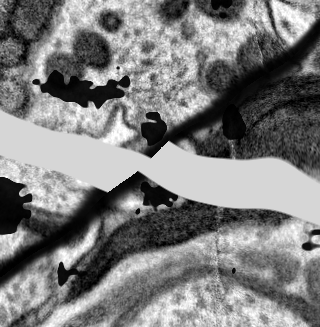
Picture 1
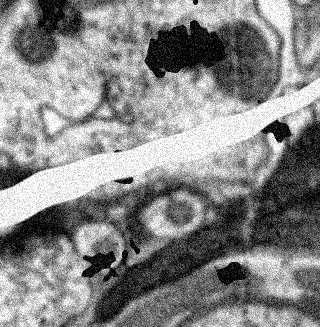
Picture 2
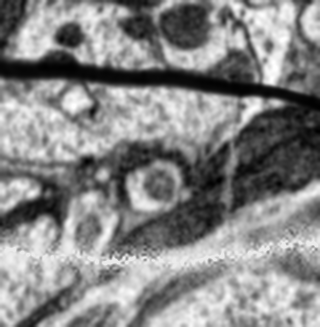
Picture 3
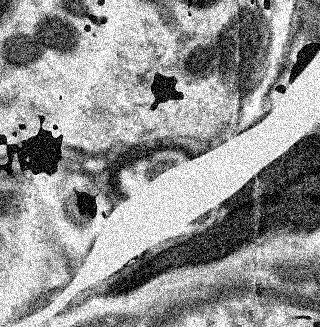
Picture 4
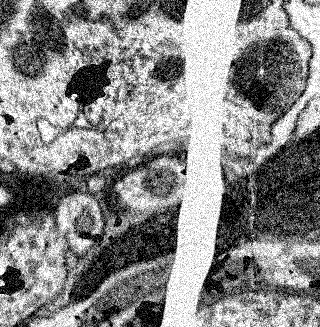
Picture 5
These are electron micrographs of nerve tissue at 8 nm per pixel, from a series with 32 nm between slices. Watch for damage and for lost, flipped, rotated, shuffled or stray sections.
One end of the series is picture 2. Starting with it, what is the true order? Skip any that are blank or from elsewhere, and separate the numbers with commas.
2, 5, 1, 4, 3

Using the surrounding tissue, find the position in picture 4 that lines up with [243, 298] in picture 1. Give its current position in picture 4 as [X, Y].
[283, 318]

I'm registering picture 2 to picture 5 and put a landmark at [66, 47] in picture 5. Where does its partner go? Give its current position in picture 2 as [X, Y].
[82, 29]

